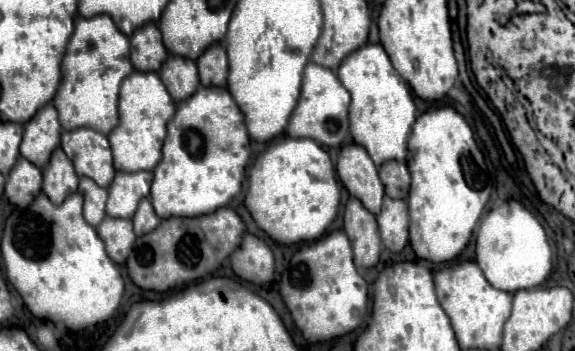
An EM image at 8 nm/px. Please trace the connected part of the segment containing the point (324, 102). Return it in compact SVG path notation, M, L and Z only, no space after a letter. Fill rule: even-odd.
M310 61L304 69L302 93L296 109L292 111L286 133L290 137L316 139L316 143L326 147L340 147L348 133L348 105L350 105L350 95L342 87L338 77L332 71L328 71L328 67L320 67Z

